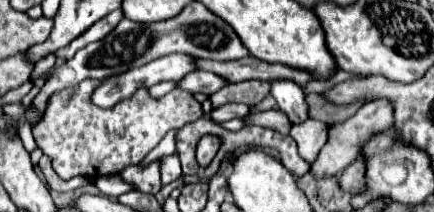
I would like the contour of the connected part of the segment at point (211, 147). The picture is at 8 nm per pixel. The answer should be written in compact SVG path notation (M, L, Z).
M211 135L203 137L199 141L199 145L197 145L197 161L199 161L199 165L209 165L211 159L215 157L215 153L217 153L217 147L219 147L217 137L211 137Z

